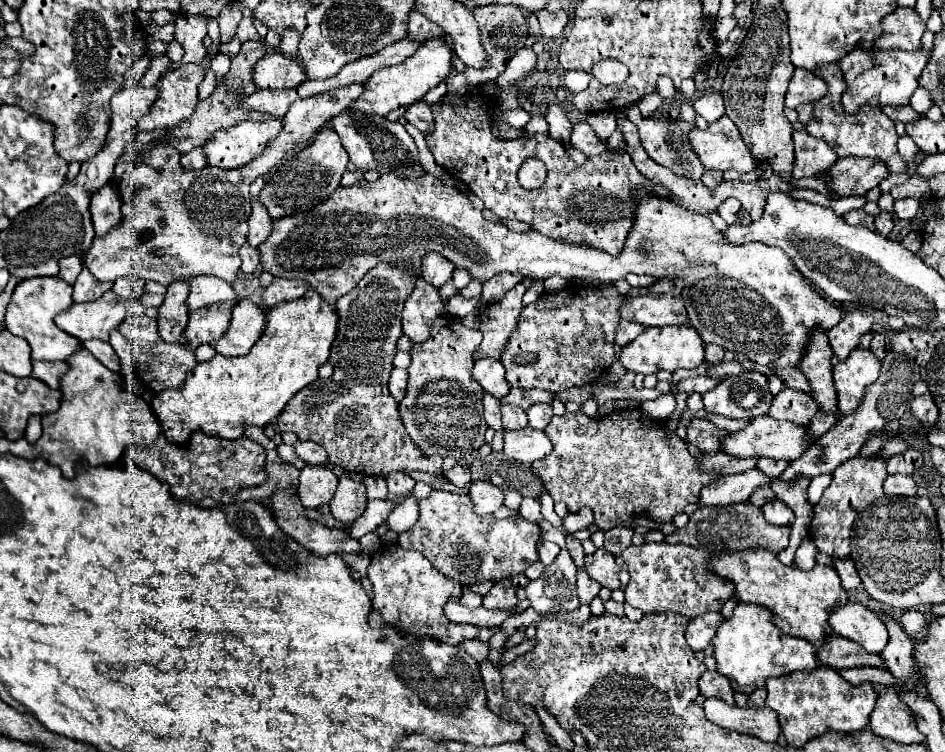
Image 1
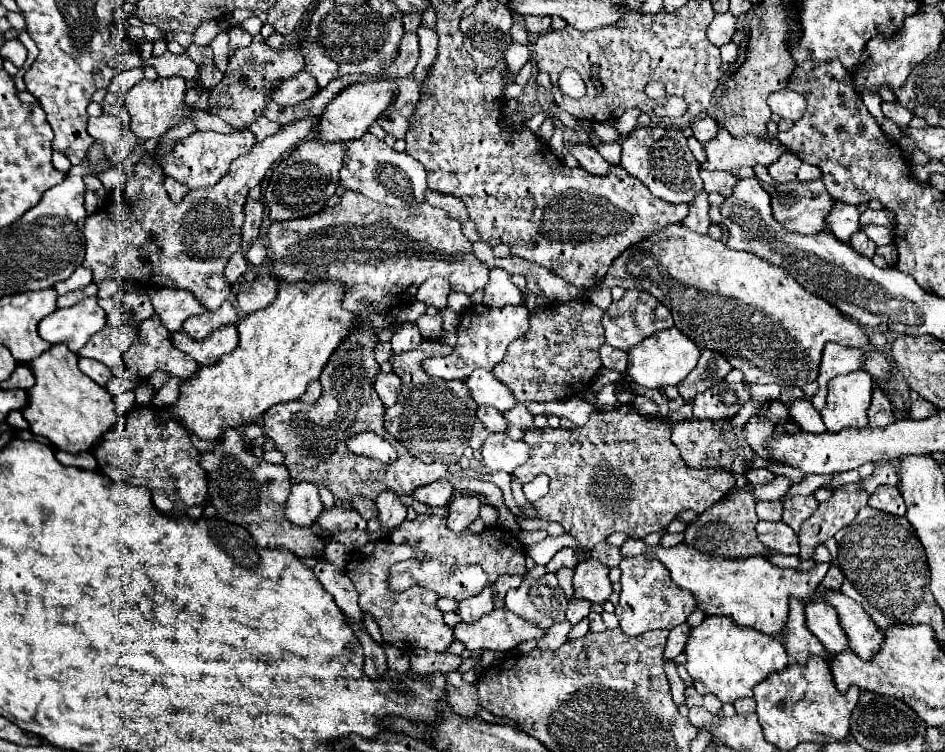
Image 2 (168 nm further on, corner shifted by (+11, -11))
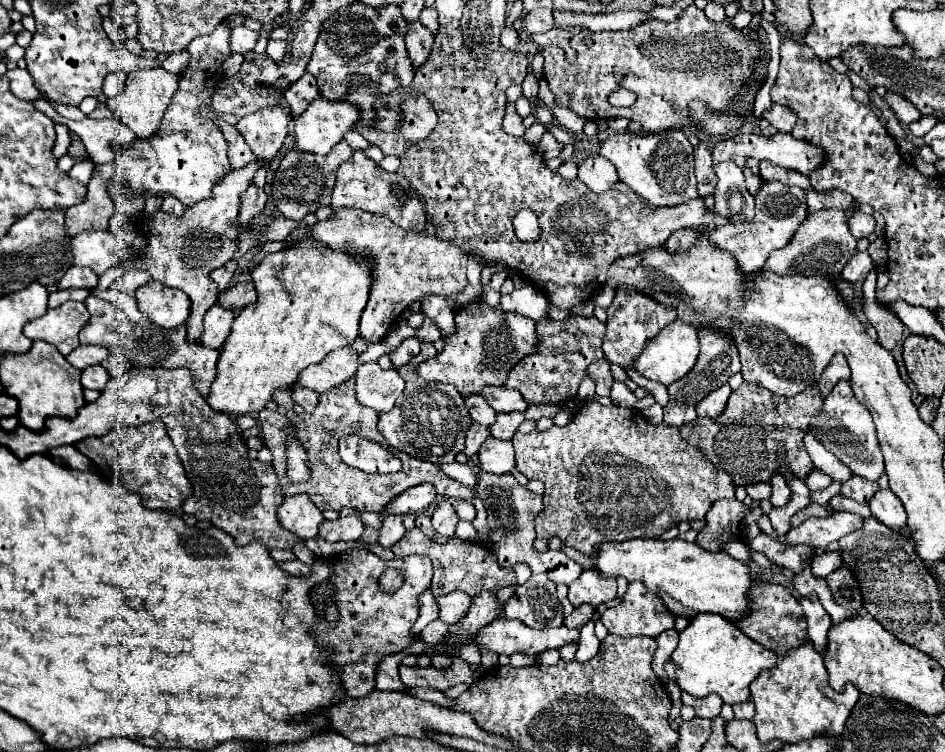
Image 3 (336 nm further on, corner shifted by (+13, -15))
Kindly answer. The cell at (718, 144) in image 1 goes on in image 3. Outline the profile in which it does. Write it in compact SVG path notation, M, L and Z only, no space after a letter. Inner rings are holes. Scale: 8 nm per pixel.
M777 132L775 136L763 136L763 134L743 134L743 136L733 136L729 140L721 140L717 142L717 146L713 148L713 162L719 164L723 160L733 160L735 156L743 156L743 158L757 158L757 160L771 160L773 164L779 164L783 168L789 170L797 170L805 176L809 176L815 168L819 168L823 164L823 150L805 142L805 140L797 140L791 134L783 134Z

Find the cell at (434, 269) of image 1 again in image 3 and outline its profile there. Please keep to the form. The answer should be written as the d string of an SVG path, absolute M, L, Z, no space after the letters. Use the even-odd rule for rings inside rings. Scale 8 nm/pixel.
M431 296L431 298L423 298L423 306L421 310L435 322L435 326L441 330L441 336L453 336L455 334L455 316L453 310L447 306L445 298L441 296Z

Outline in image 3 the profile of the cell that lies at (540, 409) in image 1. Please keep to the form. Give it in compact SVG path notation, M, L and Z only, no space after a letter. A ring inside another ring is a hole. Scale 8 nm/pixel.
M511 412L511 414L497 414L495 416L495 424L491 424L489 432L495 438L501 440L511 440L513 434L517 432L519 424L525 420L525 416L521 412Z

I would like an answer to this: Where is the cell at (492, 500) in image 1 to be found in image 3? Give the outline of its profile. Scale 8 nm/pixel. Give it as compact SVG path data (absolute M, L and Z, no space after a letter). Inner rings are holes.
M439 500L433 510L431 522L433 522L433 528L437 534L451 538L451 536L455 536L455 526L459 522L459 516L455 514L455 508L451 506L449 500Z

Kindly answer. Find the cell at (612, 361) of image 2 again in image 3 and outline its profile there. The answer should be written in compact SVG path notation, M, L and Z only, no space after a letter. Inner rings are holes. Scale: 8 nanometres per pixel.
M597 360L595 364L591 364L587 368L587 374L589 378L597 384L597 392L599 396L609 396L609 388L613 384L613 376L611 376L611 370L609 370L609 360Z

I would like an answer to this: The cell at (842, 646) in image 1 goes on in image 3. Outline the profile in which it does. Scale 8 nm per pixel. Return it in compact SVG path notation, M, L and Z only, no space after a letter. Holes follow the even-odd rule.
M755 580L747 598L751 600L751 612L747 612L747 620L739 620L739 624L735 624L741 632L745 632L745 636L773 650L779 656L803 644L803 640L807 638L807 622L801 604L793 598L793 594L785 586L767 580Z

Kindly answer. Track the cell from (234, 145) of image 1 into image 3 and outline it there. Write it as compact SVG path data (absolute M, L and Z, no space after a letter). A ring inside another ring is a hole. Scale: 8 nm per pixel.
M219 24L211 34L191 40L187 46L191 60L179 76L179 88L161 118L159 132L151 136L151 140L135 140L131 148L125 148L123 154L119 154L119 172L115 174L115 180L125 184L131 194L171 194L187 208L209 198L215 182L223 180L231 170L221 128L198 112L201 106L212 107L212 94L217 82L223 78L223 62L231 54L229 36L231 28Z

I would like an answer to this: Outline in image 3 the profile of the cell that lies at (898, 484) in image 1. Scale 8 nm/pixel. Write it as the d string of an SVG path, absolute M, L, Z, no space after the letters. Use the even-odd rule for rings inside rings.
M879 490L869 502L873 516L889 528L903 528L907 522L907 512L901 500L891 490Z

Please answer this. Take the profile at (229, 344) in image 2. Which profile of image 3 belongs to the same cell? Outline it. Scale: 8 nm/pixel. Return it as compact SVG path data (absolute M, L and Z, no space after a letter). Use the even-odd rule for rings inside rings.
M89 296L85 300L85 306L91 314L89 324L85 324L83 332L79 332L79 342L81 344L97 344L97 346L105 346L115 352L121 352L123 358L127 358L133 366L139 368L187 368L195 380L195 388L199 390L201 396L207 398L209 394L209 386L215 380L215 364L219 358L217 350L205 348L205 346L195 346L195 344L187 344L185 342L185 328L173 328L173 330L165 330L159 328L155 324L145 324L145 326L135 326L123 310L119 310L115 304L107 302L107 300L99 300Z

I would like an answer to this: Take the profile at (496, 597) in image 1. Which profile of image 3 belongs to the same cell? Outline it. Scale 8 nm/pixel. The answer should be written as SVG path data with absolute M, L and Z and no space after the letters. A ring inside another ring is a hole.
M451 592L445 596L437 596L435 602L439 606L439 620L455 624L467 614L471 606L471 596L467 596L465 592Z

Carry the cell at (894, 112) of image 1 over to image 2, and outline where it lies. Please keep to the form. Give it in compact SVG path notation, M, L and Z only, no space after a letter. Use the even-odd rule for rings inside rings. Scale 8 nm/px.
M883 102L881 106L883 106L883 114L885 114L885 118L891 120L891 122L895 122L897 126L907 126L907 124L913 120L913 114L911 114L907 108L903 108L899 102L897 102L897 104Z

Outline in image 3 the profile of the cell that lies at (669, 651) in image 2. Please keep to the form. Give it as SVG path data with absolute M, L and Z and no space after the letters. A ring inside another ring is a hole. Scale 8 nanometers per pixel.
M673 628L657 636L657 650L655 650L651 668L659 676L661 682L667 682L669 680L667 674L665 674L665 670L663 670L663 664L671 660L671 652L677 648L677 642L679 642L679 632L673 630Z

